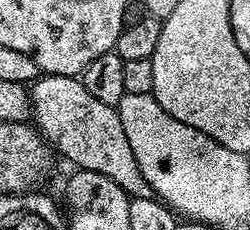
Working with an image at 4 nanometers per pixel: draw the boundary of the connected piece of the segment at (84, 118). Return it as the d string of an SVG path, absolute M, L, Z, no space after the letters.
M42 74L31 84L29 101L32 122L60 158L62 155L70 159L74 168L111 177L111 181L115 181L115 185L132 198L154 197L147 177L143 177L139 169L139 161L135 161L135 153L131 153L131 145L127 141L127 133L123 133L123 121L119 121L116 107L103 105L103 101L87 93L80 78Z

